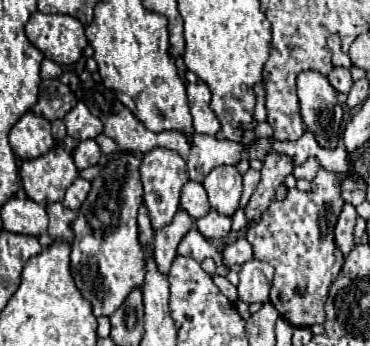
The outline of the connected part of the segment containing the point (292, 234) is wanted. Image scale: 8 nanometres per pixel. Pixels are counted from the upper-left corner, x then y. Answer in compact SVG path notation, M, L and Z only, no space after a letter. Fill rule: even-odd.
M322 168L312 180L310 192L290 188L284 200L272 200L272 204L262 212L260 222L248 226L246 240L254 248L254 258L276 268L270 302L292 326L310 328L314 324L324 324L326 320L324 302L344 264L344 256L340 256L334 240L336 216L340 216L340 208L344 206L344 198L340 196L340 184L344 180L346 176L336 176L336 172ZM296 288L304 288L304 296L296 294Z

